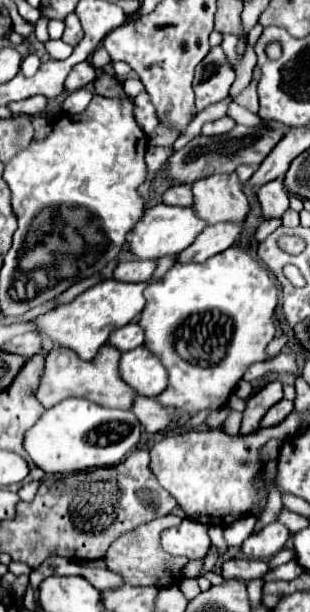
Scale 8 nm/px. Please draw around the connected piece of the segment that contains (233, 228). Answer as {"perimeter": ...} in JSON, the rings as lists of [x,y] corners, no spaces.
{"perimeter":[[[244,221],[210,225],[198,235],[198,239],[186,251],[182,251],[178,255],[178,261],[180,263],[188,263],[188,261],[202,263],[208,257],[212,257],[216,253],[222,253],[224,249],[232,247],[234,241],[242,235],[242,231],[244,231]]]}

